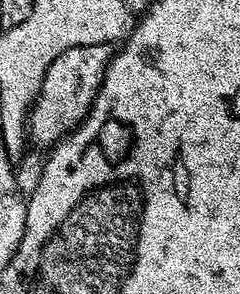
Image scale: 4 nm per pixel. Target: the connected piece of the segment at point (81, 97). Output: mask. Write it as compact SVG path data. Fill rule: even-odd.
M107 45L75 46L54 59L44 74L38 96L28 111L26 130L31 141L33 138L43 148L51 148L83 122L96 98L96 91L104 83L109 61L110 50Z

